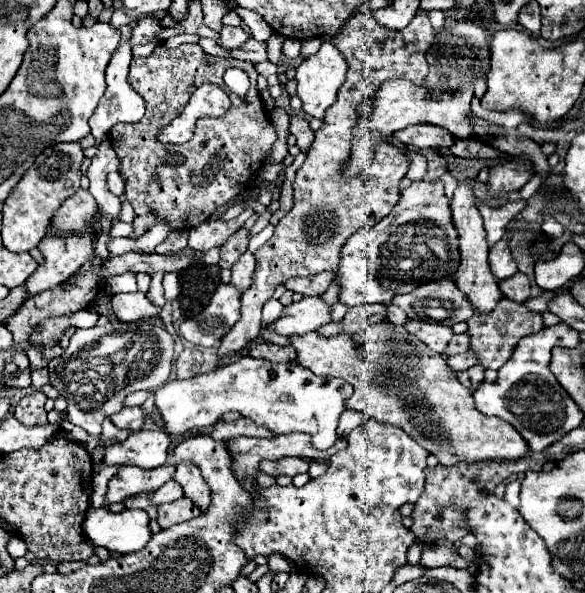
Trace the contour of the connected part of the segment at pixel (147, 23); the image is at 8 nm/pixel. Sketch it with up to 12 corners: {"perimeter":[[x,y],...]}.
{"perimeter":[[143,17],[131,35],[131,45],[161,45],[163,25]]}

